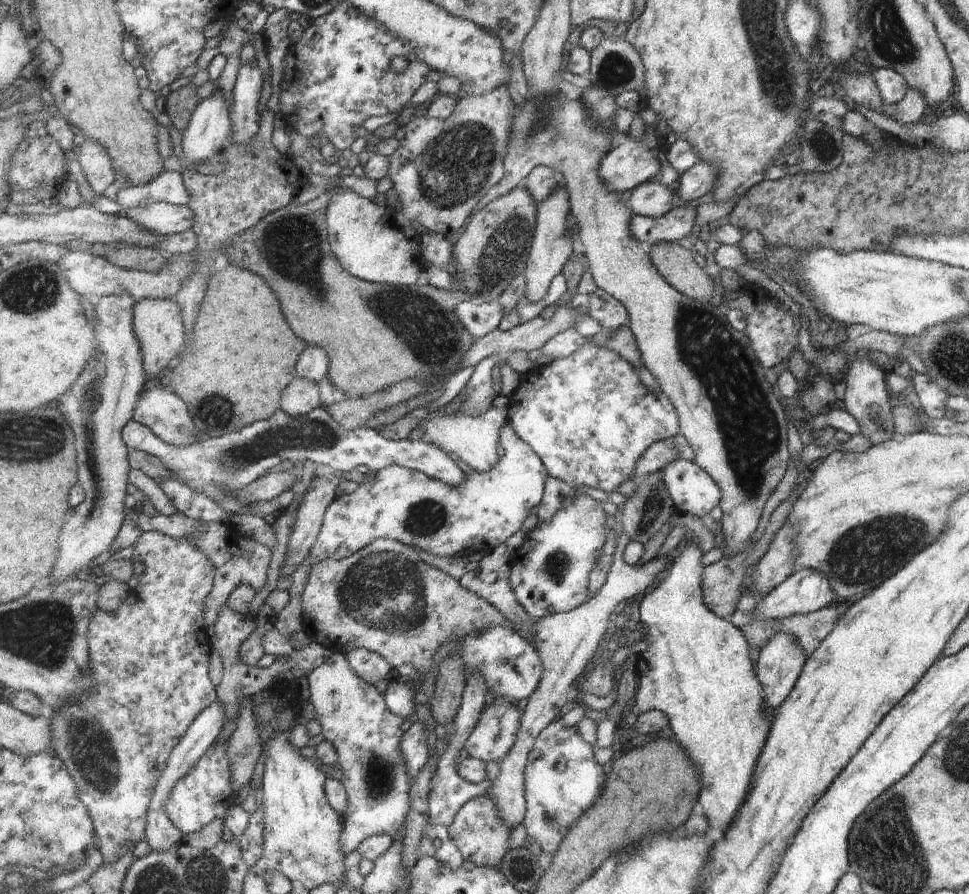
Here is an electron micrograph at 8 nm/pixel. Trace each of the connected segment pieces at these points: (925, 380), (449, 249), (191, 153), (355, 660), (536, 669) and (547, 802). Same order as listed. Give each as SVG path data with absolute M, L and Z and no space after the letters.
M915 374L911 386L919 399L919 408L927 419L943 418L944 404L949 394L939 388L926 374Z
M431 231L421 239L425 261L447 269L451 275L455 276L455 252L452 242L444 234Z
M222 91L213 92L199 103L182 140L185 162L190 168L195 163L209 162L221 152L233 136L230 107Z
M359 647L348 650L345 653L347 660L351 663L353 670L365 681L371 684L377 684L383 678L388 679L389 674L393 672L389 661L380 654Z
M495 625L483 633L470 634L464 638L458 648L459 652L457 654L464 660L466 680L468 680L471 673L474 673L475 669L480 670L480 673L486 678L490 698L507 699L517 705L517 702L521 702L521 700L528 700L542 681L545 668L542 659L538 655L538 650L529 639L525 638L513 627Z
M554 720L537 737L526 766L526 818L524 827L544 852L555 853L569 828L601 797L609 767L595 760L593 745L577 732L577 727L565 726Z

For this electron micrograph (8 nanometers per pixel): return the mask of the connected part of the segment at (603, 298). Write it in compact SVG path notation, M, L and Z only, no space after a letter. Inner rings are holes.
M600 291L597 298L593 298L593 318L609 331L622 329L630 322L629 311L623 302L605 291Z

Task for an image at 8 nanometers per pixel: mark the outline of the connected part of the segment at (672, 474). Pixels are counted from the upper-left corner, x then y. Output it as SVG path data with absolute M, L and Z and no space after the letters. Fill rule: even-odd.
M675 461L663 469L663 474L677 512L700 517L718 506L721 488L696 462Z

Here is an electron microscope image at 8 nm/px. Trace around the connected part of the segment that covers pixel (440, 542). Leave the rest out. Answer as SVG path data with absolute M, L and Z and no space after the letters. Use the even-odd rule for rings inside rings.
M511 423L502 426L499 464L493 470L480 473L475 470L458 487L431 478L421 471L393 465L381 469L371 482L363 483L353 493L342 495L326 510L324 523L316 543L310 550L312 564L326 558L344 559L363 550L377 539L395 539L413 548L437 556L458 556L461 554L489 554L496 546L507 542L519 532L529 512L542 504L547 477L550 476L542 458L525 442Z

